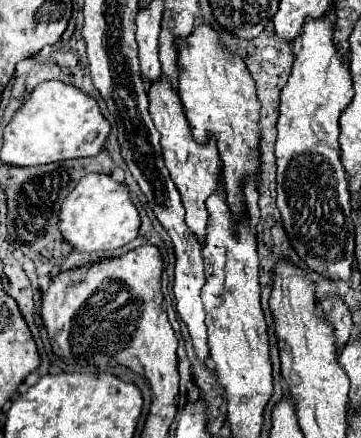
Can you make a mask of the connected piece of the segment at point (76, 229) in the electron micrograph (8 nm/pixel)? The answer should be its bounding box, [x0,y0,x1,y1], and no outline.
[58,173,140,253]

